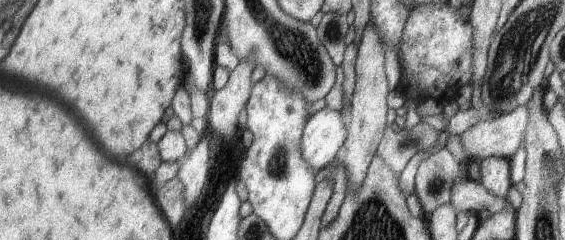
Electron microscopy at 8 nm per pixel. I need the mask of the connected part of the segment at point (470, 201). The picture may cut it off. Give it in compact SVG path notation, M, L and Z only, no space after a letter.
M460 177L455 180L453 186L453 193L451 194L451 201L456 207L458 212L466 212L468 210L470 213L482 212L482 210L488 210L492 215L501 211L504 207L509 206L508 199L506 197L497 197L493 195L481 182L476 183L468 177Z

